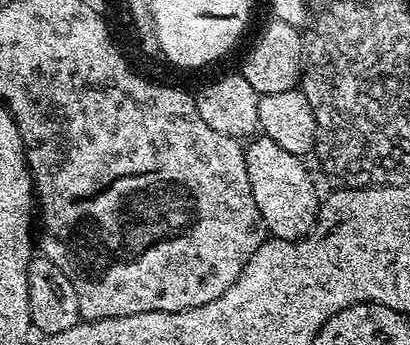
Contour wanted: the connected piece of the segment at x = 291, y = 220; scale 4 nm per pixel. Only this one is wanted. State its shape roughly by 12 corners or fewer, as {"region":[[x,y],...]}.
{"region":[[263,134],[245,147],[264,226],[296,241],[320,195],[299,155]]}

